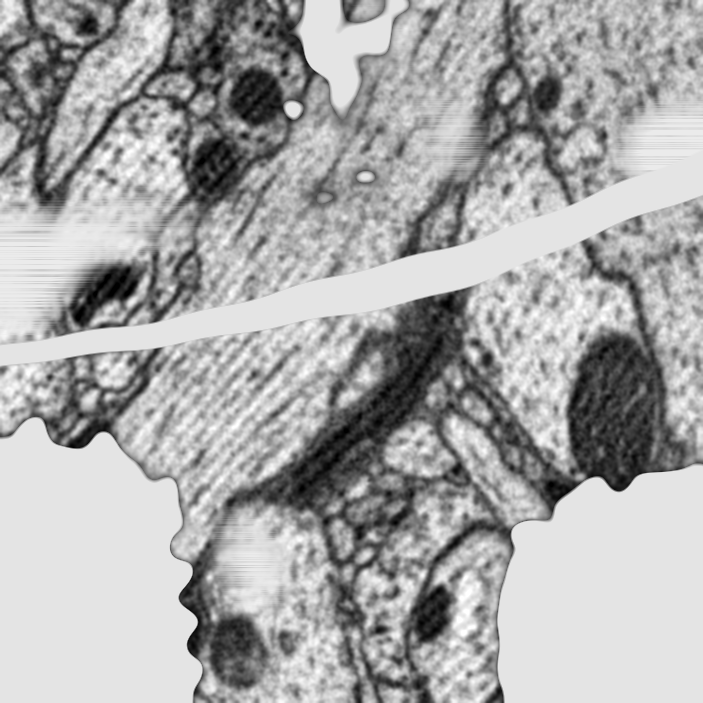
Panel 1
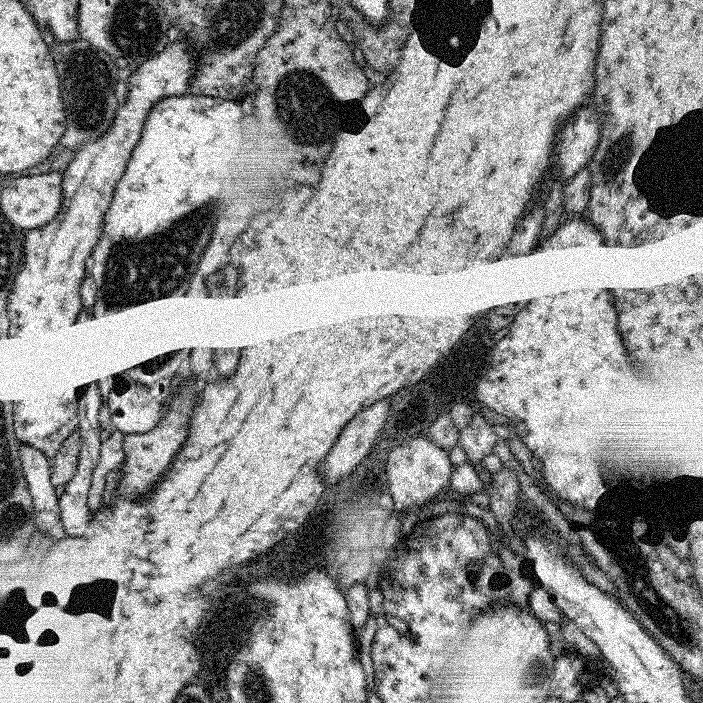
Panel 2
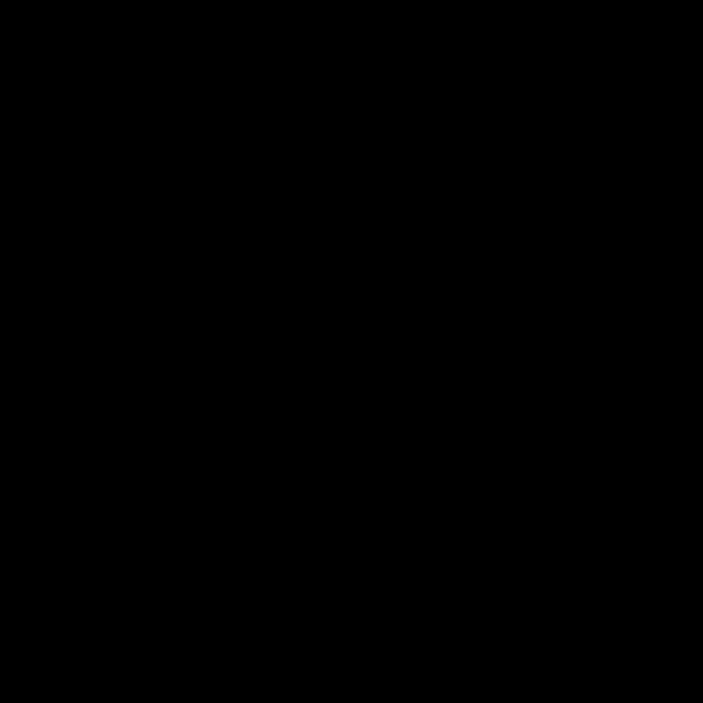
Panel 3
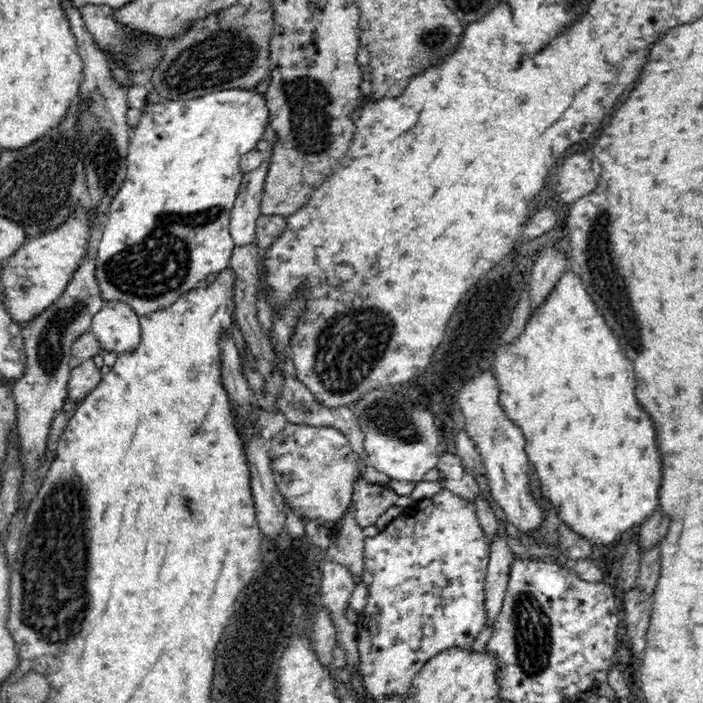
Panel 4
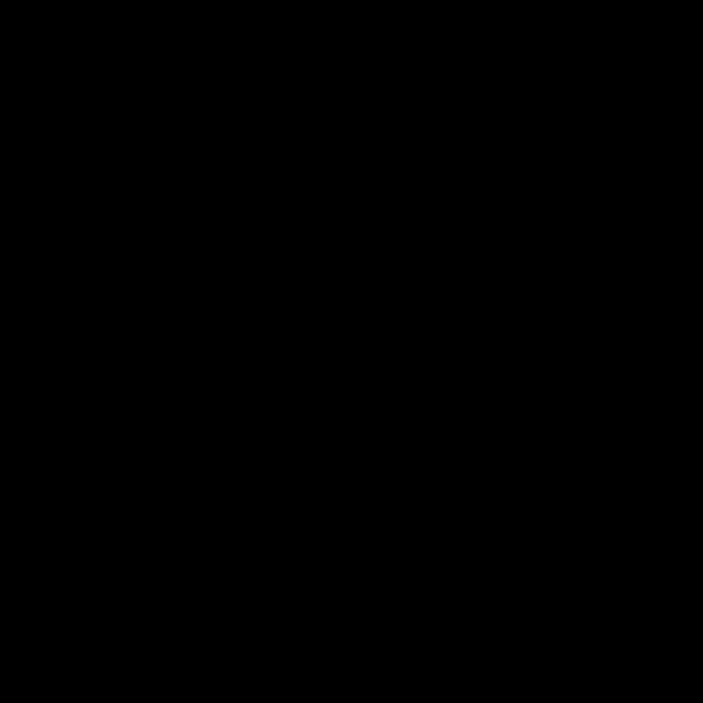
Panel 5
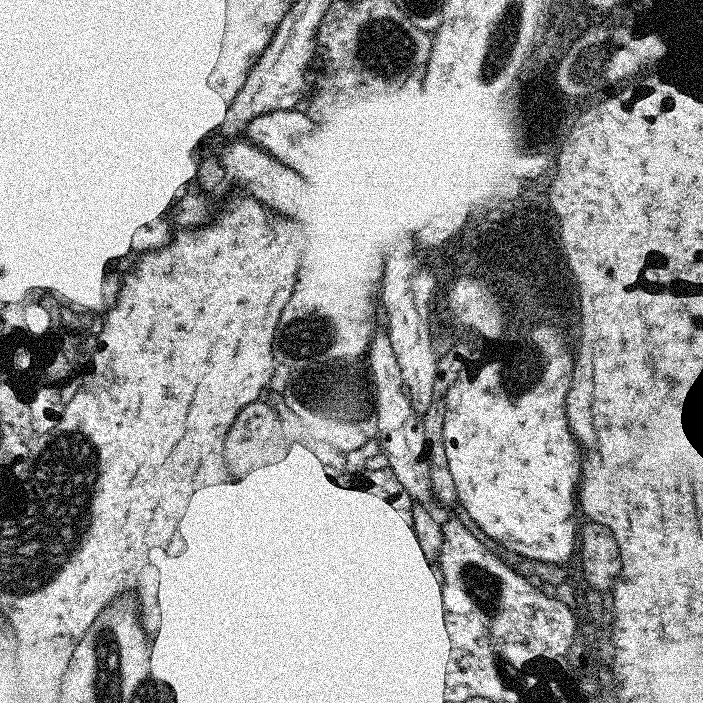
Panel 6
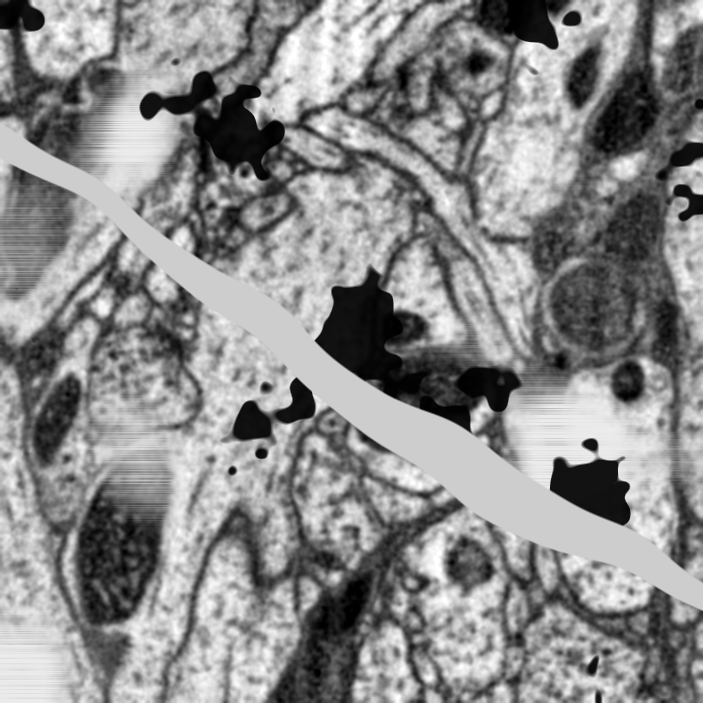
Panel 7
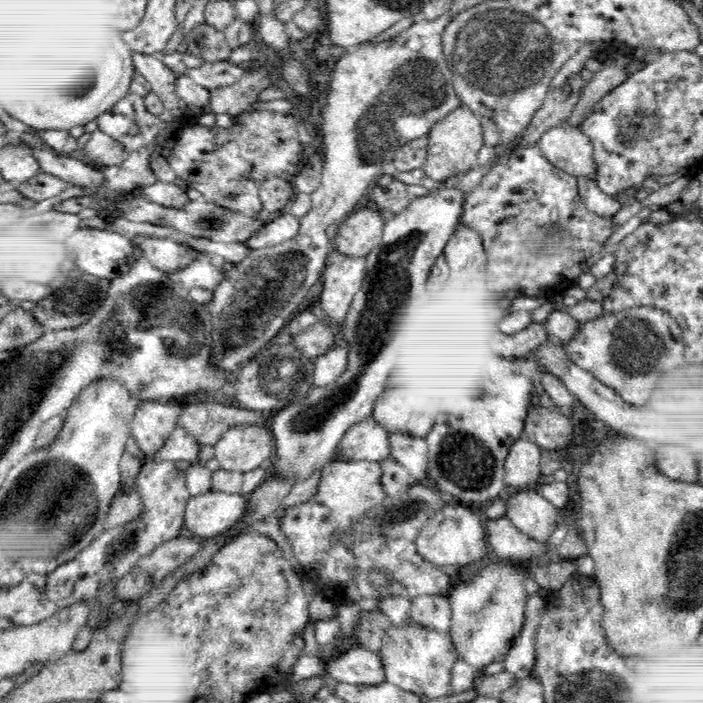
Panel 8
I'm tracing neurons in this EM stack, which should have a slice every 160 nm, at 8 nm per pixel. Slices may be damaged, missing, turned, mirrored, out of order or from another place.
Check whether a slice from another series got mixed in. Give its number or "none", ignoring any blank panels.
8

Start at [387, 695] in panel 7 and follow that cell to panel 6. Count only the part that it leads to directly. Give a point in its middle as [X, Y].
[255, 448]

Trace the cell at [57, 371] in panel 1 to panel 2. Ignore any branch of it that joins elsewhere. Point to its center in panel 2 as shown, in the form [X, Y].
[45, 303]

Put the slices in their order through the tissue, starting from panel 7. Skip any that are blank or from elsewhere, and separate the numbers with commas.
7, 6, 4, 2, 1

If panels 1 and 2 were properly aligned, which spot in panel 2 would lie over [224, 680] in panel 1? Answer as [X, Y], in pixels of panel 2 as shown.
[248, 689]

